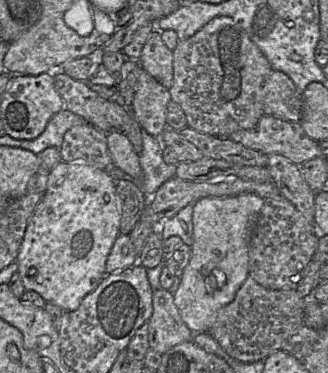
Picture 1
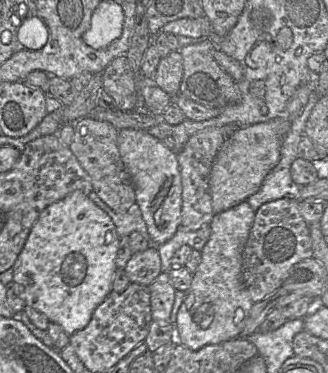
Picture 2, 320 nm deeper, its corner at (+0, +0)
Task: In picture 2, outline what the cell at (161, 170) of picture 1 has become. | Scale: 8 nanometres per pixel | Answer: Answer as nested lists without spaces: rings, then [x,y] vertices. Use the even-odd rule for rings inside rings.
[[[92,190],[88,196],[98,207],[104,210],[111,217],[119,237],[129,236],[132,232],[139,232],[147,240],[150,240],[147,225],[143,220],[142,212],[136,202],[129,208],[126,213],[119,214],[108,207],[99,198],[95,191]]]

